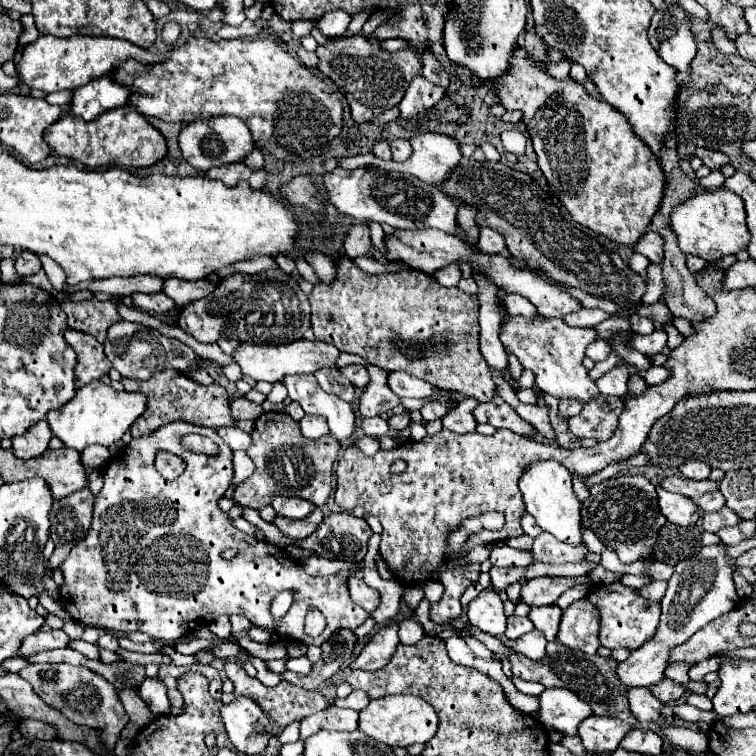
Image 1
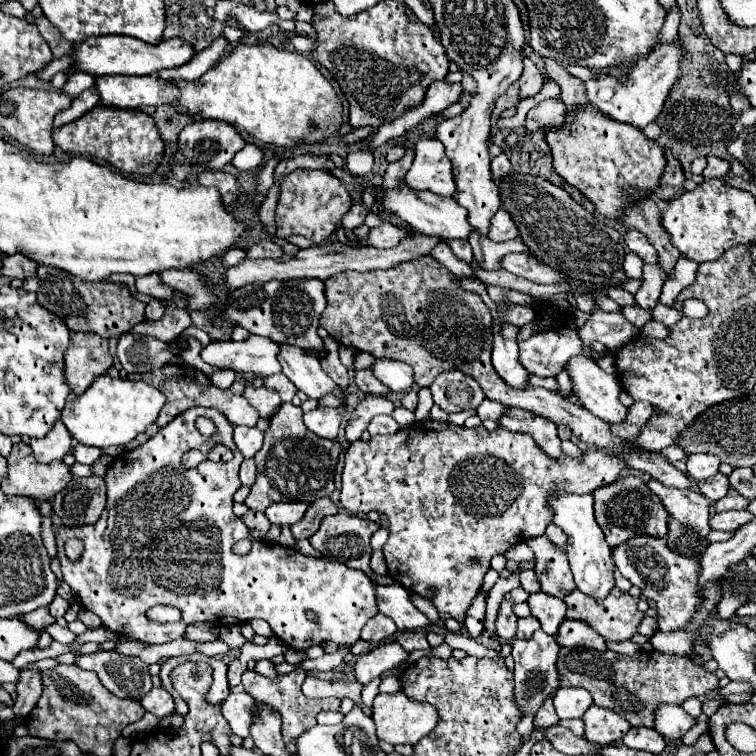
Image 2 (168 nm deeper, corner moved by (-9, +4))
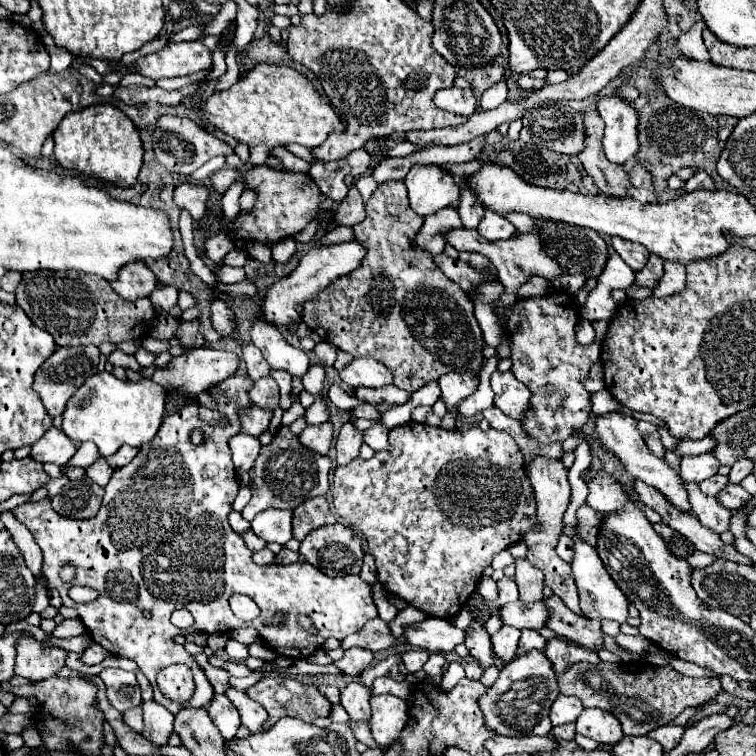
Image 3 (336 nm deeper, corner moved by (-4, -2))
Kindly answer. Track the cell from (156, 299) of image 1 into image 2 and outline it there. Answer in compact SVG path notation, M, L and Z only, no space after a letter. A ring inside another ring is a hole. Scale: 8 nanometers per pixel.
M148 274L148 276L136 278L136 290L140 294L148 294L154 298L172 298L174 296L174 290L170 290L170 286L160 280L160 274Z

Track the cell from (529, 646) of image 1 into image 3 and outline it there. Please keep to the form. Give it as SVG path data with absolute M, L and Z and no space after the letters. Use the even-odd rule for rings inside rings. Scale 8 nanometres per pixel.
M541 650L519 654L501 670L491 690L487 690L487 726L501 736L547 736L551 730L549 710L557 696L557 676L545 654Z

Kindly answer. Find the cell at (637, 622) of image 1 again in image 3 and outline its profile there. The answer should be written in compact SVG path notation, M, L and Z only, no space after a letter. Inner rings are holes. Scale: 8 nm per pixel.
M549 598L547 600L547 608L551 610L551 618L547 620L547 628L551 628L553 632L581 644L587 646L591 650L601 650L603 648L603 630L601 630L601 622L585 618L575 614L573 610L569 610L561 598Z

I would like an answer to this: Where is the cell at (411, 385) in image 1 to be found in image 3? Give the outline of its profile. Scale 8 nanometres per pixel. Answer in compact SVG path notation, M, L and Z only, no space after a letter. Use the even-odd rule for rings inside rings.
M355 358L347 368L339 372L339 376L345 384L353 388L357 386L383 388L393 384L393 372L375 358Z

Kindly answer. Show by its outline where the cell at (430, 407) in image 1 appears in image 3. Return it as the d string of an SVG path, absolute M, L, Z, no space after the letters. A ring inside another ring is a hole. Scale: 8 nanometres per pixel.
M445 374L437 382L441 388L441 400L447 406L447 414L441 418L441 428L451 430L455 428L455 414L459 412L457 406L477 390L479 378L471 374Z

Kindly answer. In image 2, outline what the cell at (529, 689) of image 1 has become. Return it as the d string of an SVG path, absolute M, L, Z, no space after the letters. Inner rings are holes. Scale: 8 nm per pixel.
M548 698L542 708L538 710L536 718L534 718L534 730L542 730L542 728L550 728L558 724L558 716L554 712L554 706L552 706L552 698Z

